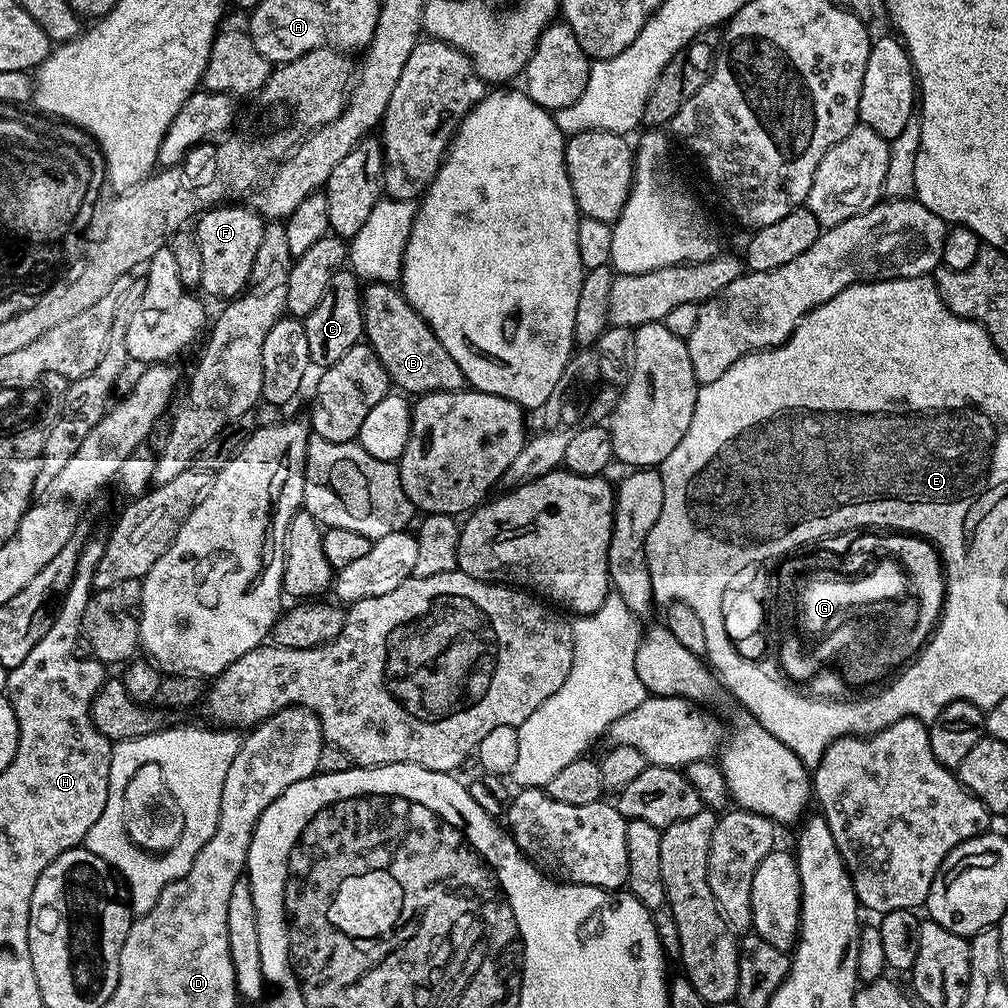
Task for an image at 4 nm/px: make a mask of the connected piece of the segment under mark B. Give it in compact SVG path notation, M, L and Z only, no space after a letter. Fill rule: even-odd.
M369 283L363 289L360 301L364 319L363 339L372 347L374 354L378 354L378 362L382 362L389 381L401 393L417 397L424 396L427 392L458 392L465 387L462 366L458 366L458 362L454 362L454 358L446 354L446 346L438 342L434 330L430 330L427 322L414 310L414 306L410 306L410 302L396 284Z

